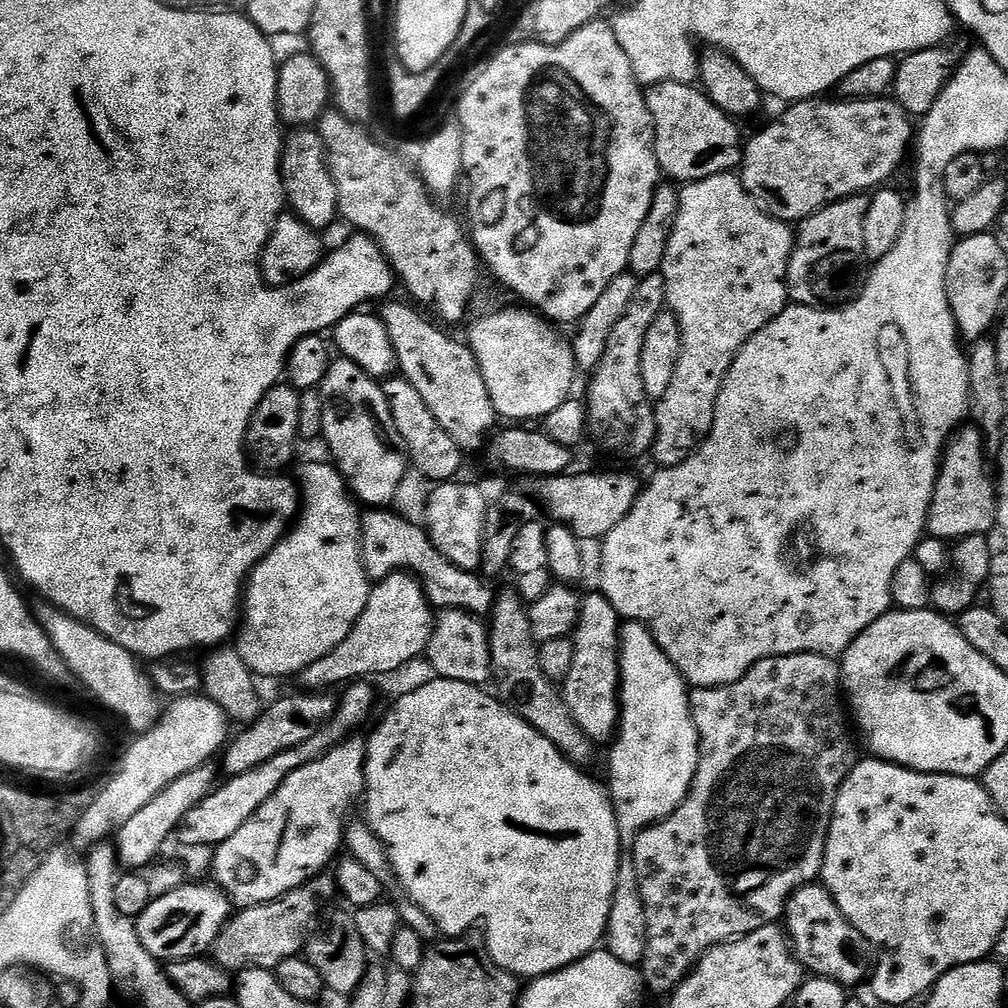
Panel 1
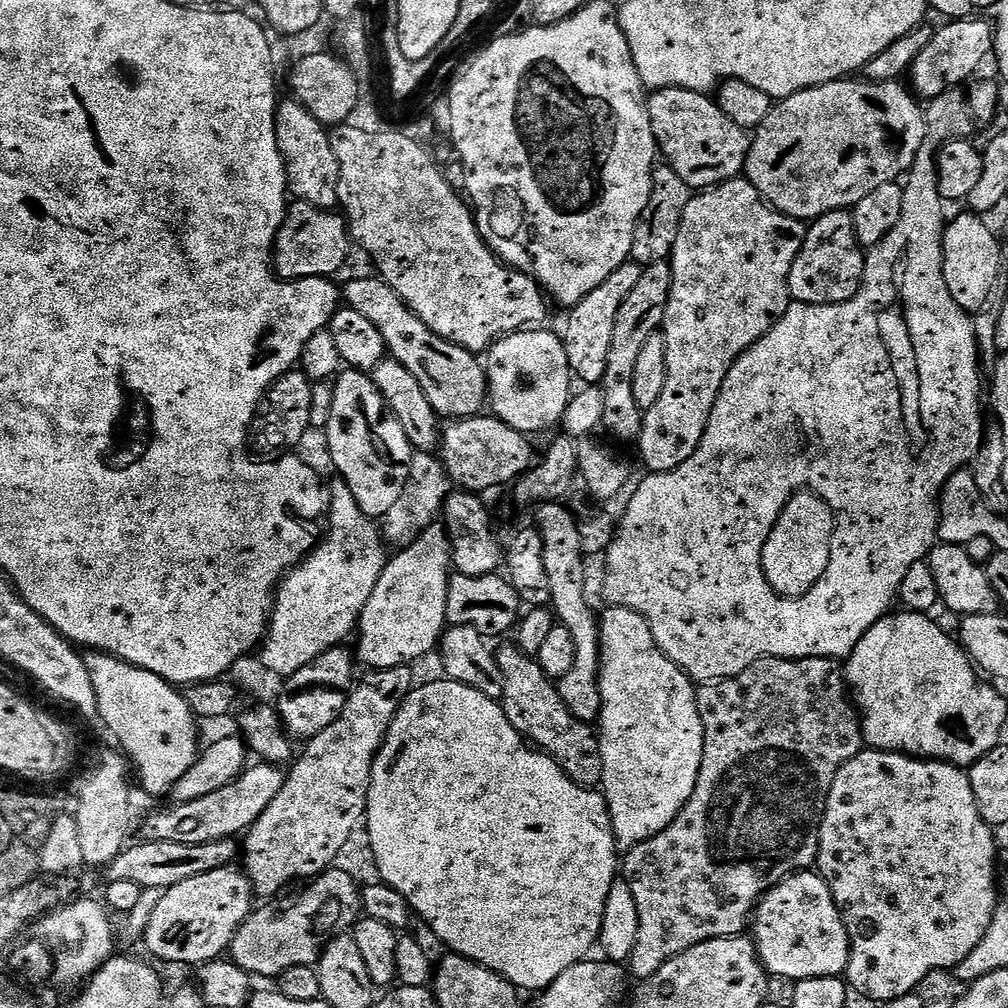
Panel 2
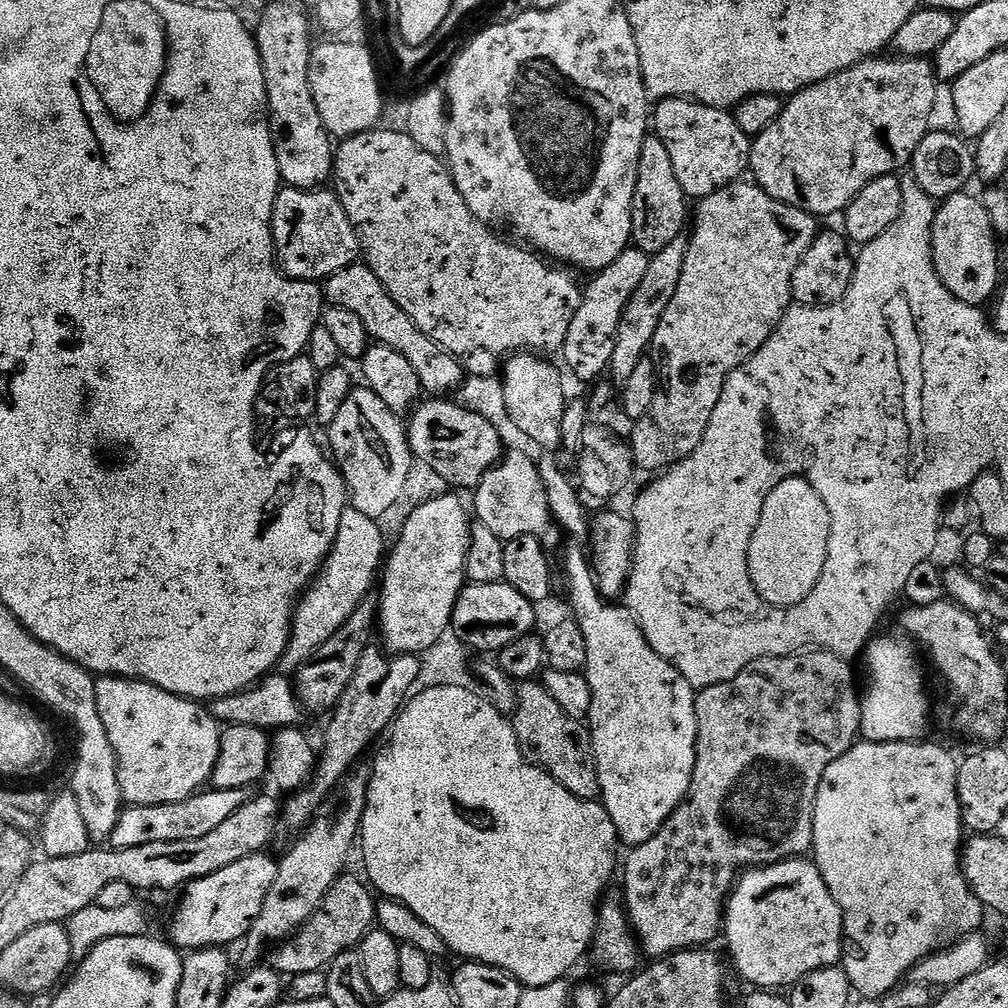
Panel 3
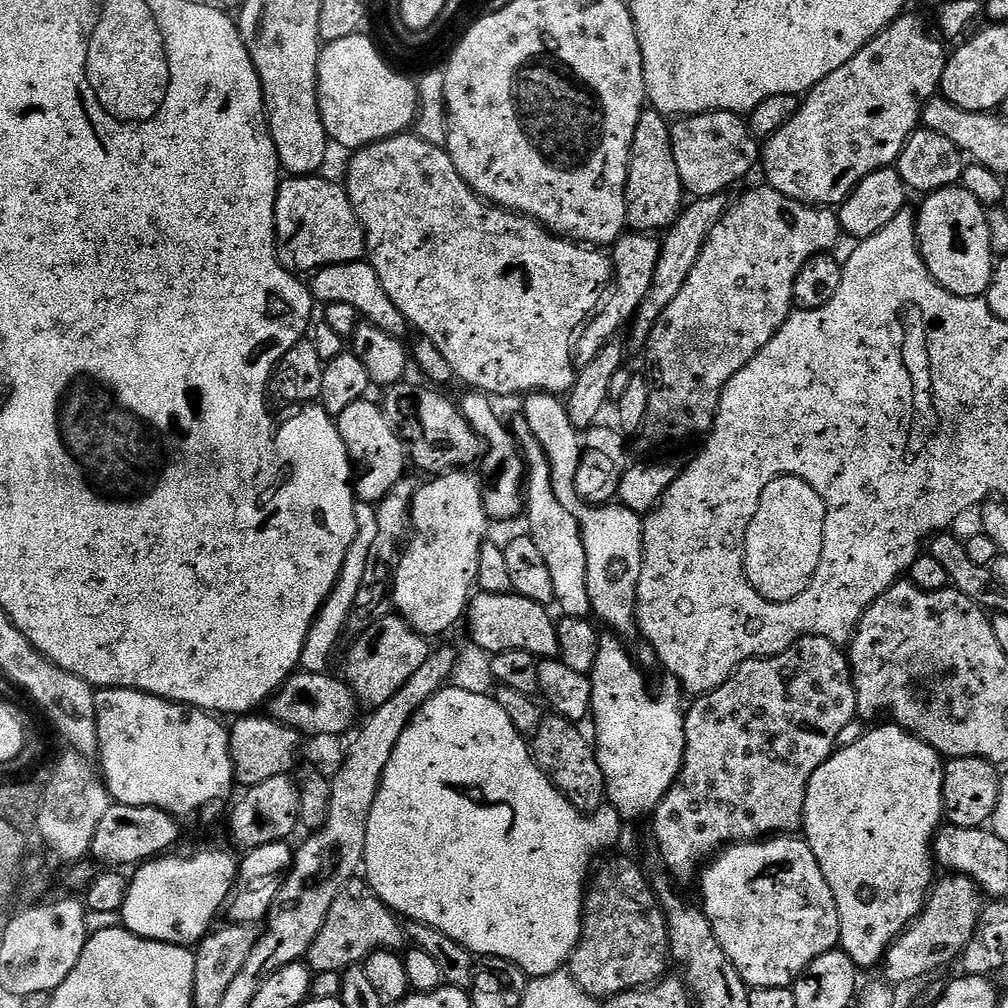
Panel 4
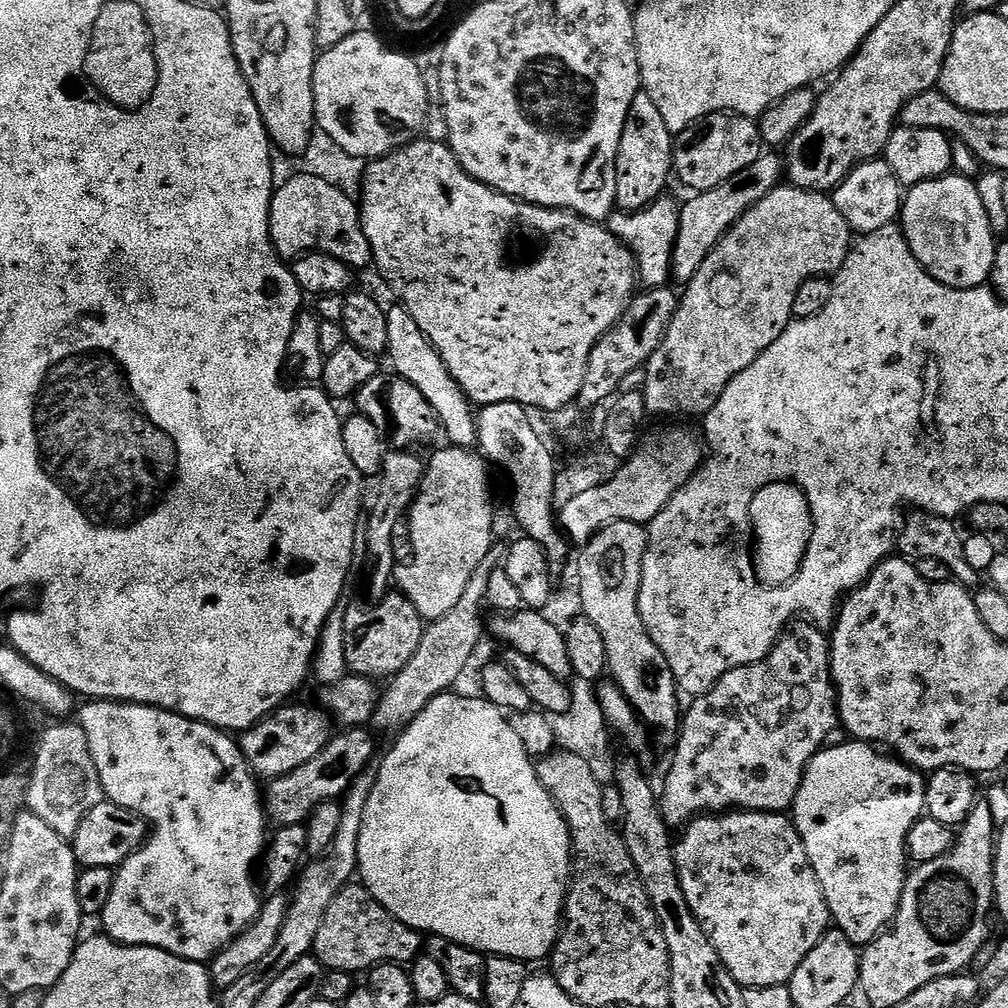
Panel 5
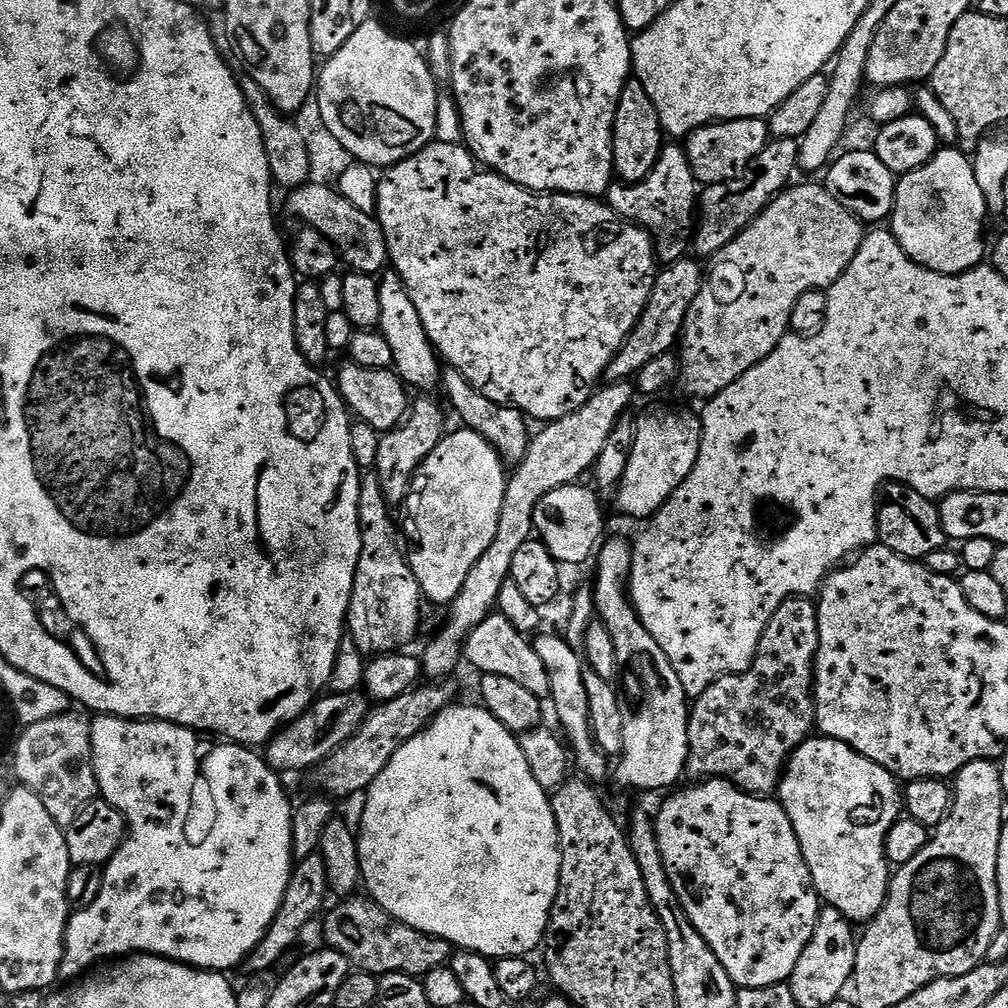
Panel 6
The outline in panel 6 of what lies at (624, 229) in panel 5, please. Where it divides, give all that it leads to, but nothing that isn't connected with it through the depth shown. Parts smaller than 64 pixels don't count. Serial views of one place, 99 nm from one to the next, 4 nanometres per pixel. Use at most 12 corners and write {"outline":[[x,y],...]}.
{"outline":[[665,143],[642,182],[613,182],[609,208],[652,236],[664,266],[689,251],[698,185]]}

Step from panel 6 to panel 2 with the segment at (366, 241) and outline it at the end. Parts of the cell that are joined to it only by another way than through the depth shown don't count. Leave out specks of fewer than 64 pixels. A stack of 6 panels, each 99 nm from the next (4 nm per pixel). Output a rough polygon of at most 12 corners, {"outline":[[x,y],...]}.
{"outline":[[289,203],[272,253],[282,280],[335,277],[343,215]]}

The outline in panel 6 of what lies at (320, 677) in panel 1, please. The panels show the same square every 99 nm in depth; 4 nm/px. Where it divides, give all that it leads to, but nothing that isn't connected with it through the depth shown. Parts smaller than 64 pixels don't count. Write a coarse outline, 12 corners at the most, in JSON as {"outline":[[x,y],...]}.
{"outline":[[469,428],[402,501],[425,601],[451,605],[498,531],[506,466]]}

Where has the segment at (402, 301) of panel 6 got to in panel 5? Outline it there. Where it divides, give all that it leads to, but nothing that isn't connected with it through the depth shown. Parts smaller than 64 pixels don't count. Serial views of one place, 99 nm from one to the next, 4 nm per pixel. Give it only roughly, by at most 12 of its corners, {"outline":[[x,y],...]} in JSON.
{"outline":[[389,307],[391,371],[430,402],[447,443],[476,444],[476,412],[422,326]]}

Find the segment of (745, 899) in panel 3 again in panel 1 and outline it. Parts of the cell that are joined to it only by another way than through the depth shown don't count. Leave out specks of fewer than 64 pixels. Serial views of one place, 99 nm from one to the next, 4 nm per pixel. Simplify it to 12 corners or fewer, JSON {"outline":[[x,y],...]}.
{"outline":[[805,884],[782,917],[809,973],[865,983],[870,945],[828,889]]}

